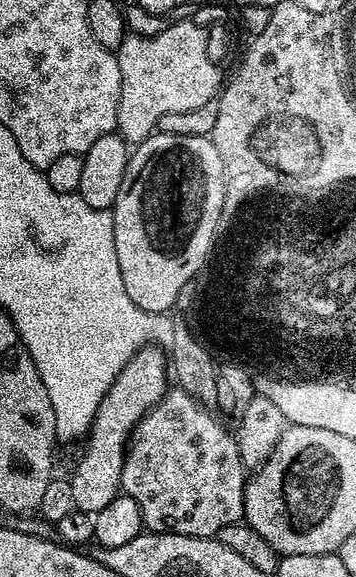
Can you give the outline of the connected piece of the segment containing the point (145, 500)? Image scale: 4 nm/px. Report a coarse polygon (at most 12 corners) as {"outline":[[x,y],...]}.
{"outline":[[173,389],[136,427],[123,493],[149,531],[244,517],[240,444]]}

